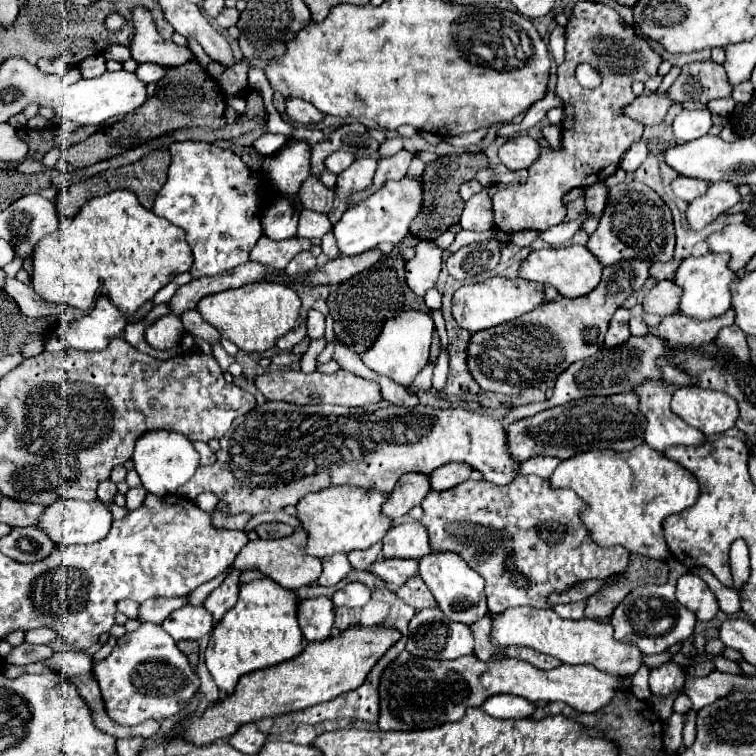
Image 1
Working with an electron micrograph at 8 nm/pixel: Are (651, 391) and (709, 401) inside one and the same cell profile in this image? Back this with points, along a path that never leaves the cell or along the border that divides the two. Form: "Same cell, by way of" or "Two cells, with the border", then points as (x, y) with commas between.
Two cells, with the border (671, 395), (671, 409), (674, 411), (674, 414), (677, 414), (688, 426), (697, 428), (706, 436)

